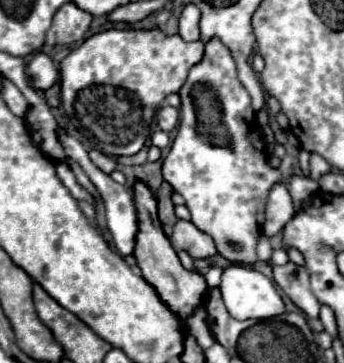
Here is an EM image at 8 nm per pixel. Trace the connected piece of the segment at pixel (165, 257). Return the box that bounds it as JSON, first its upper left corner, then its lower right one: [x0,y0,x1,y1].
[134,180,208,318]

